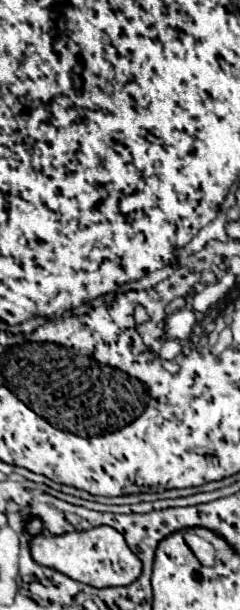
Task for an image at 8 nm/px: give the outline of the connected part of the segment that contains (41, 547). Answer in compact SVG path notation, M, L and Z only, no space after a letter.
M32 516L26 520L24 532L28 536L36 536L30 542L32 548L32 558L48 568L54 568L72 580L84 582L94 588L110 588L110 586L128 586L132 584L140 574L142 574L142 562L136 554L132 554L130 546L126 544L124 536L114 530L112 526L98 526L86 532L68 532L64 536L52 536L52 534L42 534L44 524L40 518Z

